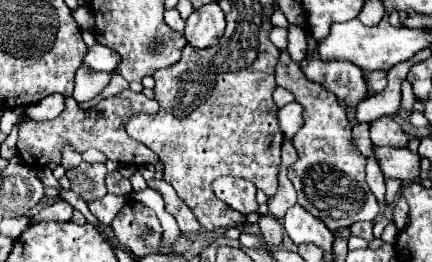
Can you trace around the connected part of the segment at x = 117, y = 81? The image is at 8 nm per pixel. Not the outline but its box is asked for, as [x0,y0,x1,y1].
[91,73,129,105]

